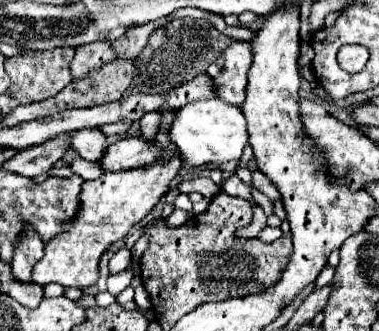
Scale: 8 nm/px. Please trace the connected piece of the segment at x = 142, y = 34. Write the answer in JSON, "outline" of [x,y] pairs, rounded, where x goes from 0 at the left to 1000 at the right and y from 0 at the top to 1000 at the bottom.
{"outline":[[[417,57],[406,69],[385,69],[369,82],[348,82],[332,106],[322,106],[317,118],[301,124],[306,178],[359,178],[375,160],[375,142],[385,136],[396,100],[427,76],[438,76],[433,57]]]}

